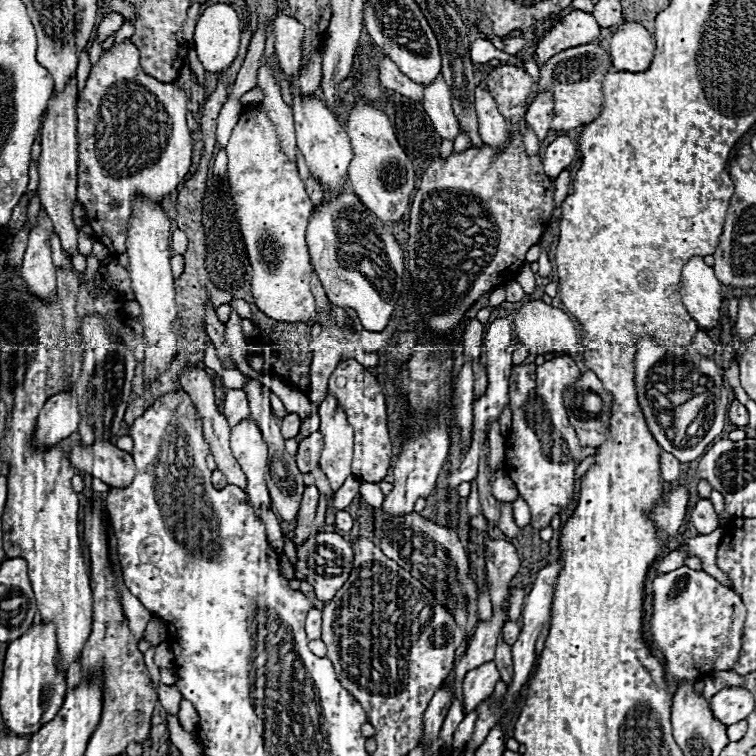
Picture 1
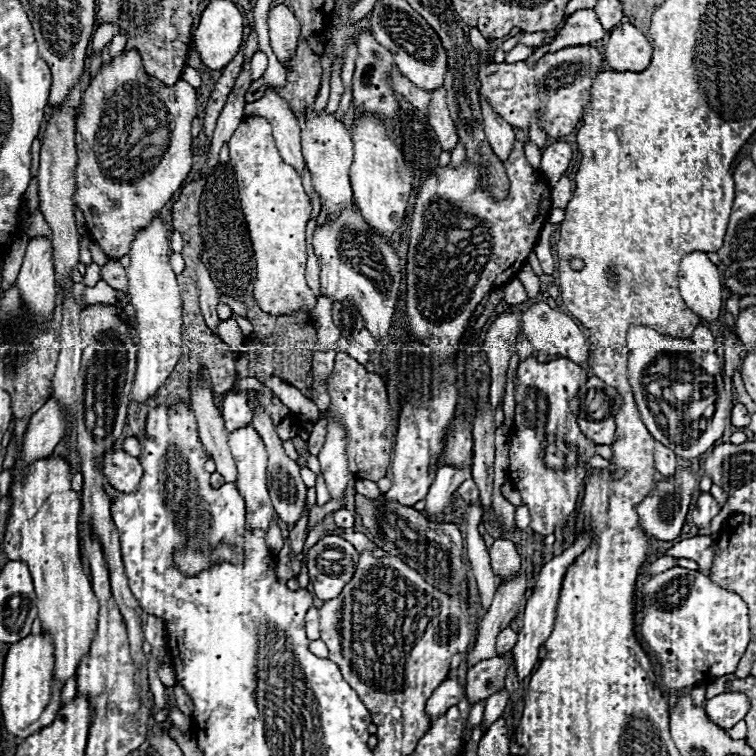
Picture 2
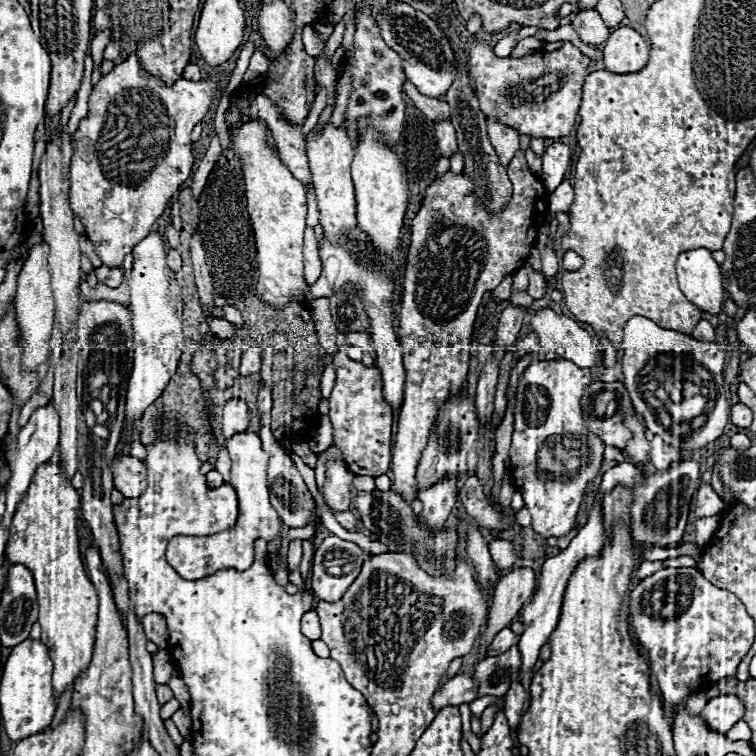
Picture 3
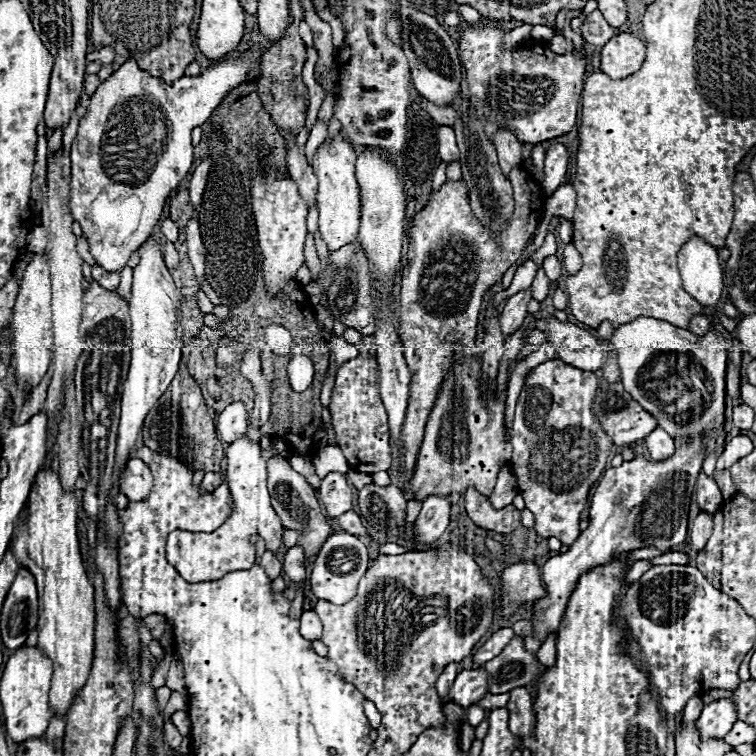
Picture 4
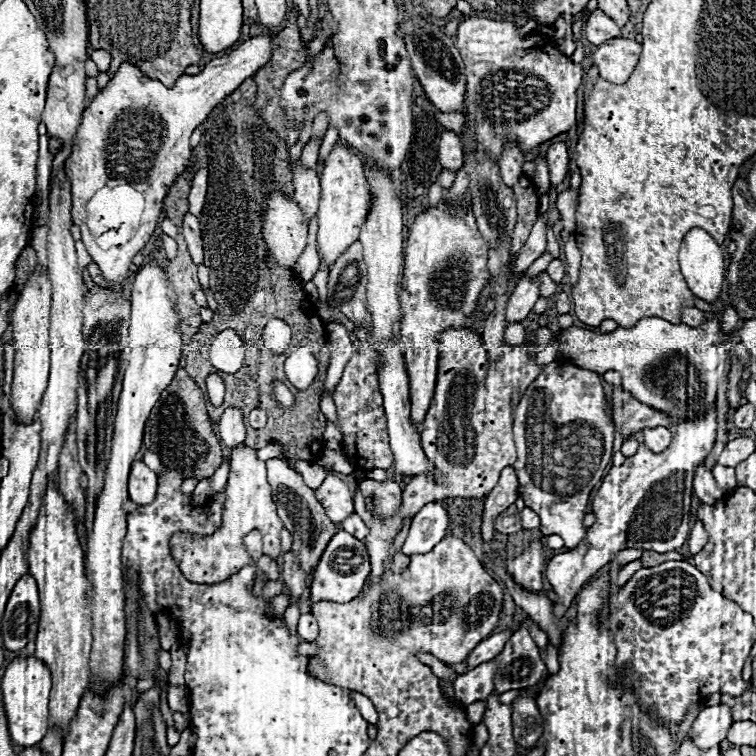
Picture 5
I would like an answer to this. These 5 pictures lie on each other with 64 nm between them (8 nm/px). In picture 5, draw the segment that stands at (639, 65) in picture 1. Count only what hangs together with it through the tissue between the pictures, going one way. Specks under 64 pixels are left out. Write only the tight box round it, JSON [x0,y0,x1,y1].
[592,38,642,84]

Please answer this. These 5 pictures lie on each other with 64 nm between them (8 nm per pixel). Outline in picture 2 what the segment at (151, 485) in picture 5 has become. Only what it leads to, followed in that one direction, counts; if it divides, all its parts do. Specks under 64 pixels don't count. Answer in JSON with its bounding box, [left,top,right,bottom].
[100,450,142,494]

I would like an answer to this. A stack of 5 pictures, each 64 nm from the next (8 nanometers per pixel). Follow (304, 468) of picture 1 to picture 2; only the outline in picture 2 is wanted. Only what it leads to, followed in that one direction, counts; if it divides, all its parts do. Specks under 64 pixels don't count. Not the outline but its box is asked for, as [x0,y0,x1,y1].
[306,418,328,454]

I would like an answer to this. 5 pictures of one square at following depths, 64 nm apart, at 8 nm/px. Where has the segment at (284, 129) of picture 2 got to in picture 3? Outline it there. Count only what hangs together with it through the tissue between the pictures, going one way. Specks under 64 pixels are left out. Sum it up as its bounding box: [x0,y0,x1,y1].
[248,96,312,184]

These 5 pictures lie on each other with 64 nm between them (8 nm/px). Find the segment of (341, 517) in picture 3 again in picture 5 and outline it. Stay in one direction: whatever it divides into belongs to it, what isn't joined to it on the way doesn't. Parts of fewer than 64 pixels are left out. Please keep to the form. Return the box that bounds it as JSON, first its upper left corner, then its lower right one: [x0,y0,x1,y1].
[340,514,368,540]

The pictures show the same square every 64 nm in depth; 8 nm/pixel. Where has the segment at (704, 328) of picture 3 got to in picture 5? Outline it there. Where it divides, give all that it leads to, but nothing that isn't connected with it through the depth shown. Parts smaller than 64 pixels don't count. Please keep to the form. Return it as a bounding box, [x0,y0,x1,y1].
[682,306,706,328]

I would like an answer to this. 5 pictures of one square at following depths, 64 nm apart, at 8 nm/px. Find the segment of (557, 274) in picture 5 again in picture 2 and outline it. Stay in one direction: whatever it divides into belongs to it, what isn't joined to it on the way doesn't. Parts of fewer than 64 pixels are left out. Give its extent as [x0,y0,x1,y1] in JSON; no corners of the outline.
[536,224,554,274]

